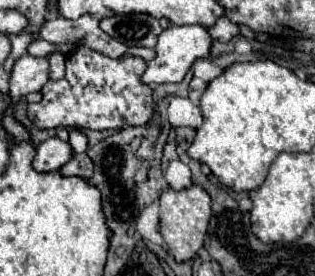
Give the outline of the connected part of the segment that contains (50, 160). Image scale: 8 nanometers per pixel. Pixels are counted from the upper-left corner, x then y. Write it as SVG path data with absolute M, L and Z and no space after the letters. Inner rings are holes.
M48 138L46 142L36 146L36 156L32 160L32 168L36 172L56 172L72 158L72 148L68 142L60 138Z

